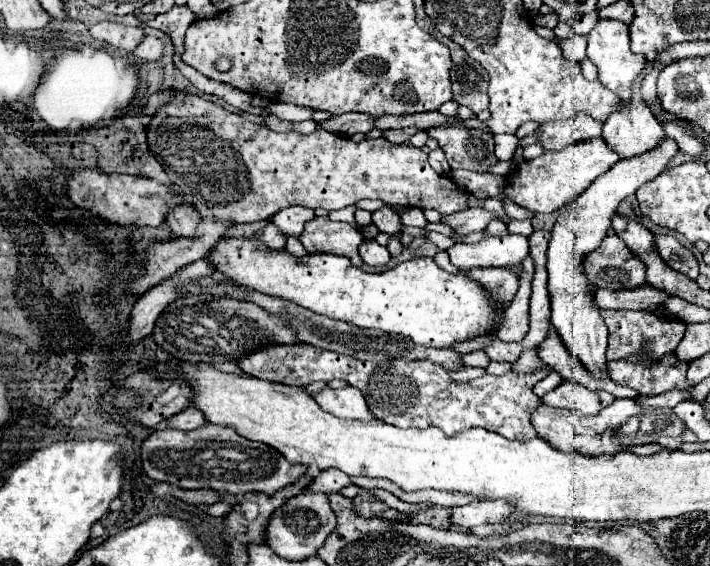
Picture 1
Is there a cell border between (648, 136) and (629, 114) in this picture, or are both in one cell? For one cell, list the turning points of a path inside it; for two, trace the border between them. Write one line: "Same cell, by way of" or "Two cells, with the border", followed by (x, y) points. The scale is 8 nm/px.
Same cell, by way of (641, 124)

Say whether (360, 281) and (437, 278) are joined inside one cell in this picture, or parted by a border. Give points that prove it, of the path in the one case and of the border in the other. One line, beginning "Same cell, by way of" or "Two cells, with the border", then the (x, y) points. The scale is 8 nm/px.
Same cell, by way of (397, 287)

